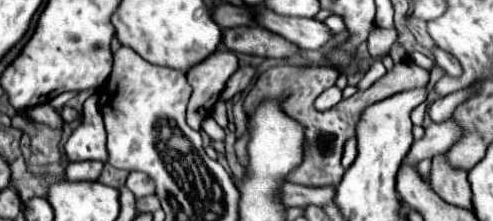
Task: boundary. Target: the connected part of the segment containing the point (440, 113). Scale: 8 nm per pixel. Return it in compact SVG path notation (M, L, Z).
M467 87L467 89L463 89L463 91L449 93L447 97L435 101L435 103L429 107L429 119L431 119L433 123L443 123L443 121L447 121L447 119L451 117L453 109L455 109L463 99L467 99L469 95L471 95L471 87Z

